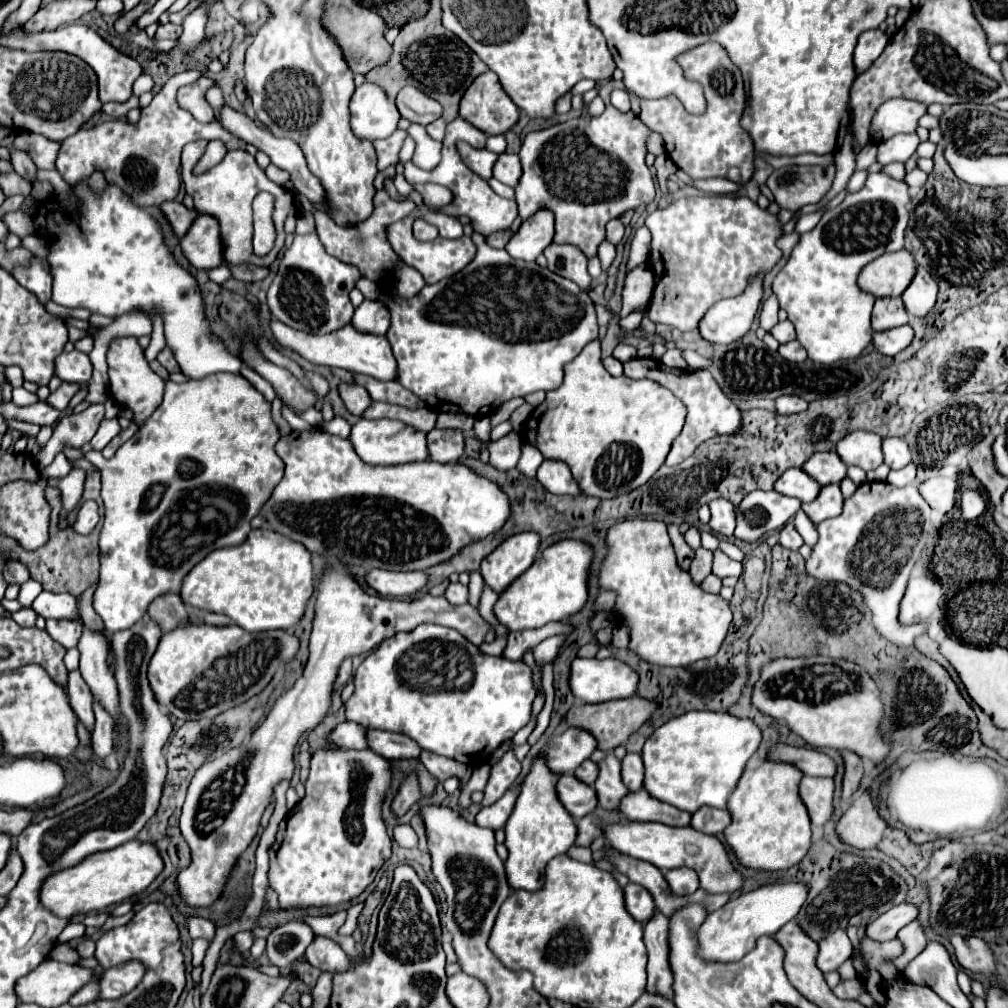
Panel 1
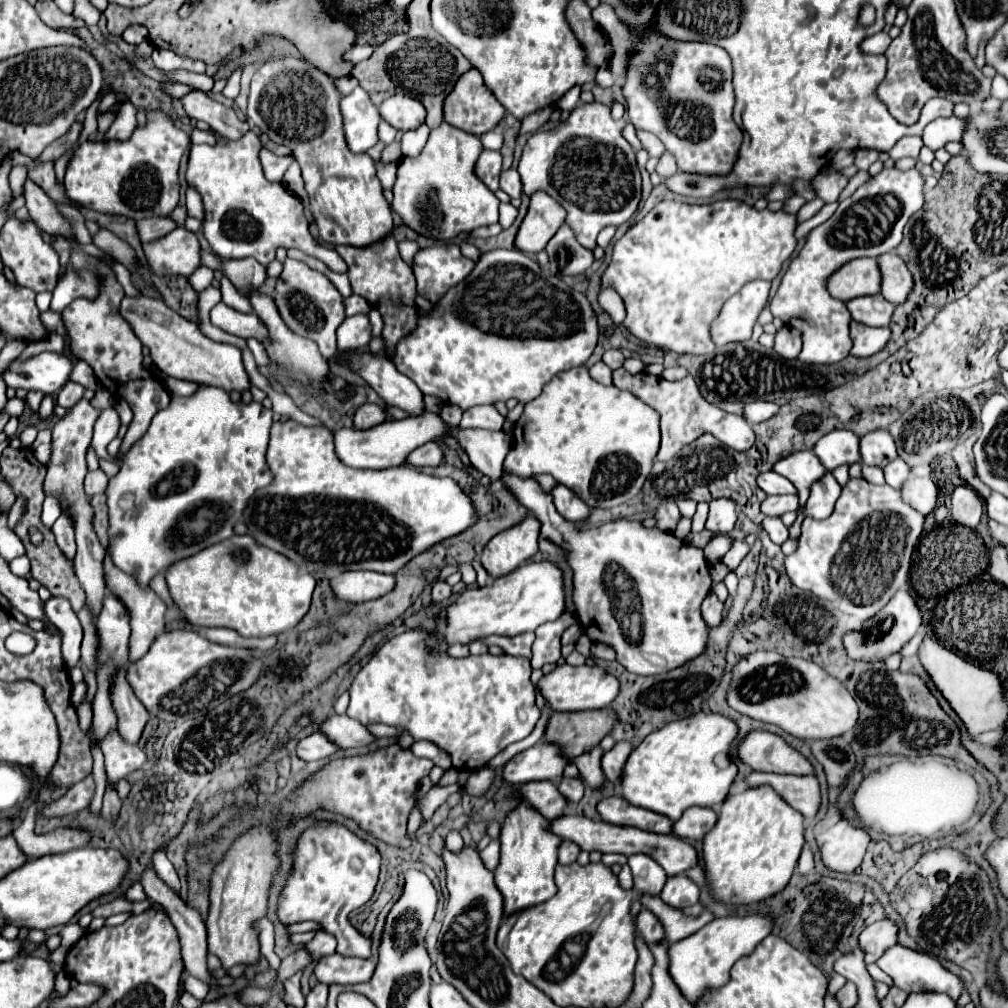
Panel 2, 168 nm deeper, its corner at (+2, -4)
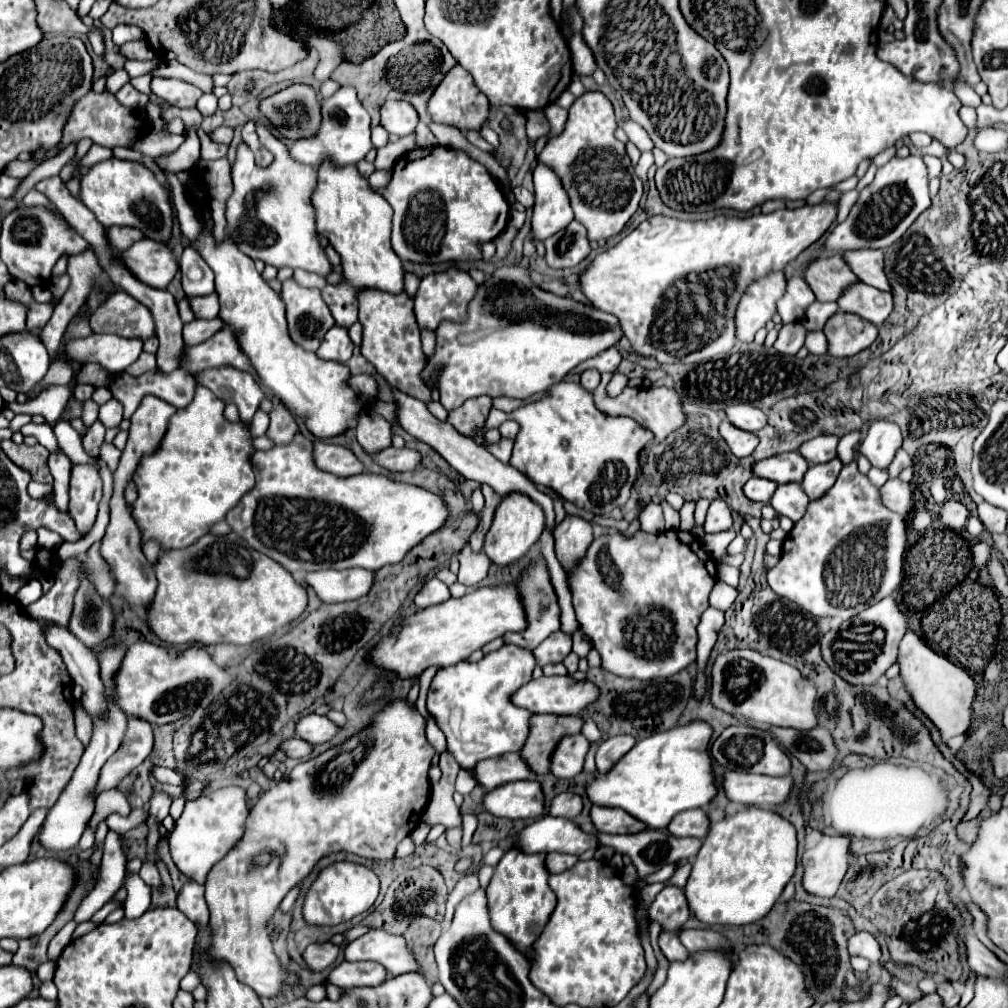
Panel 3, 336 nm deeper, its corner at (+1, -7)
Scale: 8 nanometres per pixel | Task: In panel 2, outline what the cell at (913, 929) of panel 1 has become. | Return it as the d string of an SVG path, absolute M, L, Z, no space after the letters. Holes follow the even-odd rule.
M900 943L892 945L890 949L884 951L884 955L876 961L876 965L892 977L894 981L894 987L906 991L906 993L914 993L914 991L940 991L940 993L948 993L954 1001L960 997L960 983L958 979L946 971L938 959L926 955L926 953L920 953L920 951L914 951L914 949L908 949Z

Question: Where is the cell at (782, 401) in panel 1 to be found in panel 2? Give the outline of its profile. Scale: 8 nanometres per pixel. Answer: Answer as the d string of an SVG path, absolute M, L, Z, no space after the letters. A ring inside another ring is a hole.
M754 401L754 403L748 403L748 405L746 405L744 417L746 417L748 423L762 423L762 421L772 419L778 411L780 411L780 405L776 405L776 403Z

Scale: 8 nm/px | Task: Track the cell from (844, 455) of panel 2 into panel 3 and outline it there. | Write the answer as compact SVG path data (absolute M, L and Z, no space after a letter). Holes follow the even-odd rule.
M817 436L813 440L807 440L799 446L799 454L813 464L823 464L827 460L833 460L837 456L835 448L837 448L839 438L837 436Z

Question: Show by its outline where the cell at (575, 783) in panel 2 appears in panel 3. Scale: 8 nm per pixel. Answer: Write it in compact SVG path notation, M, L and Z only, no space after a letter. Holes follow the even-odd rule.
M571 792L557 794L549 806L549 814L559 818L575 818L579 812L581 812L581 796Z

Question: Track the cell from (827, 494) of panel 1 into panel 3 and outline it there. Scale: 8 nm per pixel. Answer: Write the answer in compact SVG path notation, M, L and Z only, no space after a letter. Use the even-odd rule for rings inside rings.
M833 458L827 464L813 464L803 478L803 490L807 492L807 496L815 500L815 496L821 496L823 492L827 492L827 488L835 484L835 476L839 476L837 474L839 468L843 468L843 462L839 458Z

